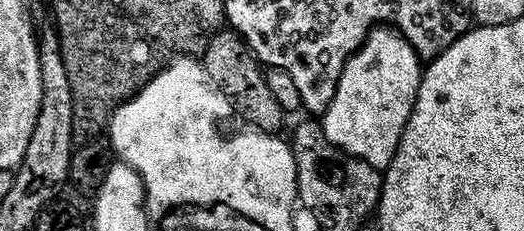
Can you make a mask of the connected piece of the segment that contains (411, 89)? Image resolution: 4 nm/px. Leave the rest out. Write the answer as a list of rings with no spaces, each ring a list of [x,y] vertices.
[[[378,26],[343,66],[329,109],[323,114],[325,137],[336,148],[384,170],[395,158],[399,138],[411,118],[423,71],[422,57],[392,26]]]

